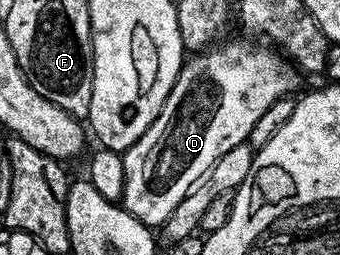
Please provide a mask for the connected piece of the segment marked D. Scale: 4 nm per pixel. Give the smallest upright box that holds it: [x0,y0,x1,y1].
[121,41,300,227]

